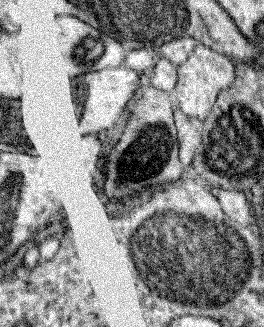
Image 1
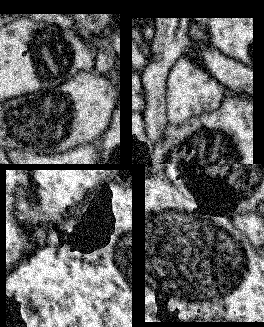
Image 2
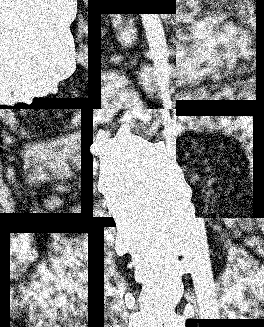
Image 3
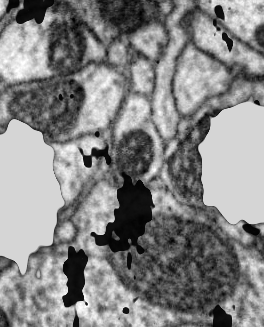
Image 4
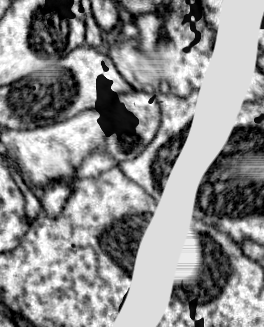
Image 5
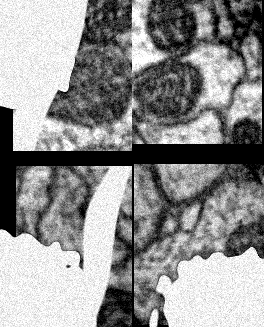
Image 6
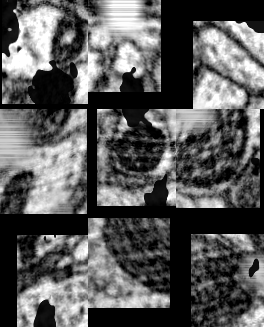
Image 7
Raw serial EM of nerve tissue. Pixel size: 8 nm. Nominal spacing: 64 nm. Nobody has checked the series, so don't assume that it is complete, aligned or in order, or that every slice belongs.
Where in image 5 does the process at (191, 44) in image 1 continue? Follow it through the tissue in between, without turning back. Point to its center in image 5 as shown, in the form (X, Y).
(104, 9)

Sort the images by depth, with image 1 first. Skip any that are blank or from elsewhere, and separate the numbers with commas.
1, 7, 4, 2, 6, 5, 3

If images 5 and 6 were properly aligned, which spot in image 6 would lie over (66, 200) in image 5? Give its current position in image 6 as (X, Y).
(206, 209)

